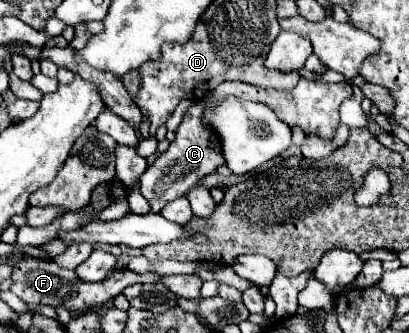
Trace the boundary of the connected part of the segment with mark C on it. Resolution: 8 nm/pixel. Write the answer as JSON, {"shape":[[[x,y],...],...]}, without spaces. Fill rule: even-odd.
{"shape":[[[194,102],[190,106],[180,128],[176,130],[176,138],[170,144],[170,148],[162,152],[138,178],[138,190],[146,198],[146,202],[150,204],[150,212],[154,214],[160,212],[168,202],[184,196],[190,188],[198,184],[198,180],[202,180],[206,174],[216,172],[216,168],[224,164],[224,156],[216,134],[210,128],[206,128],[200,120],[204,106],[204,102]]]}

